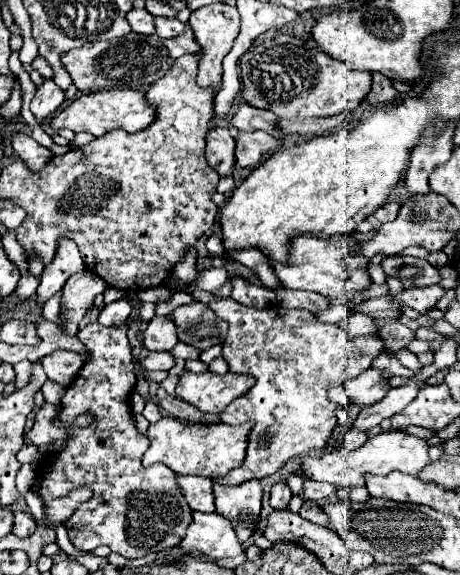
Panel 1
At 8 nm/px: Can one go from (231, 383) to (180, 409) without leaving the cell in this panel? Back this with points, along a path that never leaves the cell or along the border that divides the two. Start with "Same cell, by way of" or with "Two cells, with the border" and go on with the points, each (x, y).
Two cells, with the border (175, 396), (195, 406), (200, 412), (220, 415)

